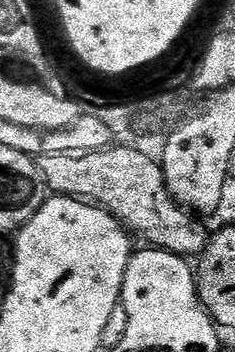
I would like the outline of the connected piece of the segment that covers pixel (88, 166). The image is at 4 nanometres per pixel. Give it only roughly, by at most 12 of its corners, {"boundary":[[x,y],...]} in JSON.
{"boundary":[[134,147],[39,155],[47,192],[101,207],[173,255],[208,230]]}

